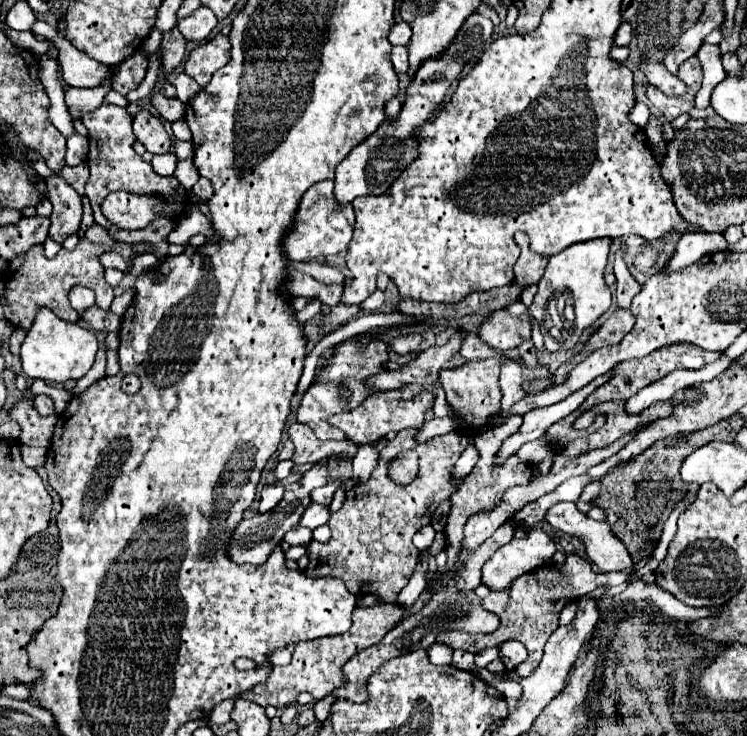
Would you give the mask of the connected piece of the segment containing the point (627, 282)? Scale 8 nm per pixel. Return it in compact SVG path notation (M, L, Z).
M619 247L615 253L615 277L617 277L617 305L623 309L629 309L631 299L641 291L641 285L635 281L635 277L629 273L625 261L623 261L625 247Z

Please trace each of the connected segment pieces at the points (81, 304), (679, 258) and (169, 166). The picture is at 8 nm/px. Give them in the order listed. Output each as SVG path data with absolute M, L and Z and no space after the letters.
M83 285L73 287L71 293L69 293L69 299L71 299L71 305L75 307L75 311L79 311L79 313L81 313L83 309L95 305L95 295L93 295L93 291L91 291L89 287L83 287Z
M685 233L675 247L675 253L671 255L669 263L663 267L663 273L675 273L681 267L687 267L695 261L699 261L703 255L729 249L729 243L719 233Z
M163 153L163 155L155 155L153 157L153 161L151 161L151 165L153 165L153 169L159 173L159 175L169 175L169 173L173 173L175 171L175 165L177 165L177 155L175 153Z

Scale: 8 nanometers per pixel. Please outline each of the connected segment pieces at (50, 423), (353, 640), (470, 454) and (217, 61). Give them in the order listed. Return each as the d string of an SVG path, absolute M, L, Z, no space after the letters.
M27 387L25 397L19 399L11 409L9 415L13 421L17 421L21 425L21 443L29 445L29 447L47 447L49 439L53 435L53 427L57 421L57 415L51 413L47 417L39 415L35 405L33 405L33 393Z
M371 605L367 609L355 609L353 625L347 633L299 643L293 651L291 663L285 667L275 667L273 675L265 683L253 687L253 691L249 691L249 695L243 695L243 699L249 699L261 707L267 707L267 705L287 707L287 705L293 705L297 695L303 691L309 691L315 699L325 697L327 693L345 685L343 665L359 651L371 647L373 643L379 643L379 639L383 639L383 635L387 631L391 631L397 625L397 619L401 619L401 617L403 617L403 607Z
M467 445L467 449L463 451L463 455L461 455L459 461L457 461L455 477L457 477L457 479L459 479L459 477L465 477L465 475L473 469L473 465L477 463L477 459L479 459L479 451L477 451L477 447L475 447L475 445Z
M217 35L211 41L197 45L185 63L185 73L191 75L201 87L207 87L213 73L229 63L231 59L231 45L225 35Z

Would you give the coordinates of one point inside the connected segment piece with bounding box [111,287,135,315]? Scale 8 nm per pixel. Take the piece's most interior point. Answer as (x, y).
(120, 303)

